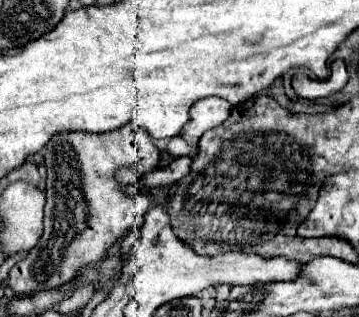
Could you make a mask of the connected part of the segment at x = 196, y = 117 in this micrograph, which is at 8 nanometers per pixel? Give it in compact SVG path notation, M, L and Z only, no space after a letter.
M205 97L199 99L193 107L191 107L191 119L187 121L187 125L183 127L181 135L187 143L197 145L201 135L213 127L219 127L221 123L225 123L231 115L231 103L221 99L221 97Z

